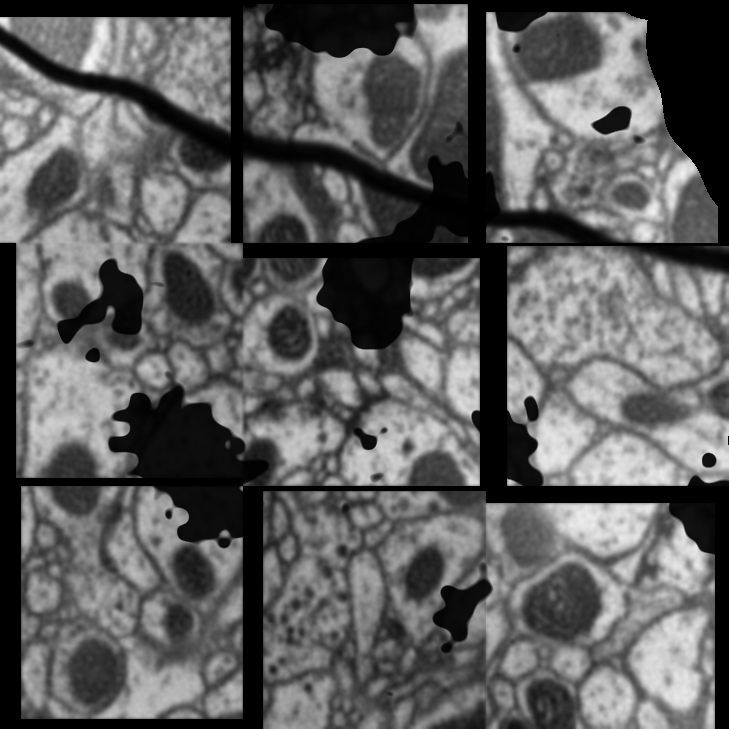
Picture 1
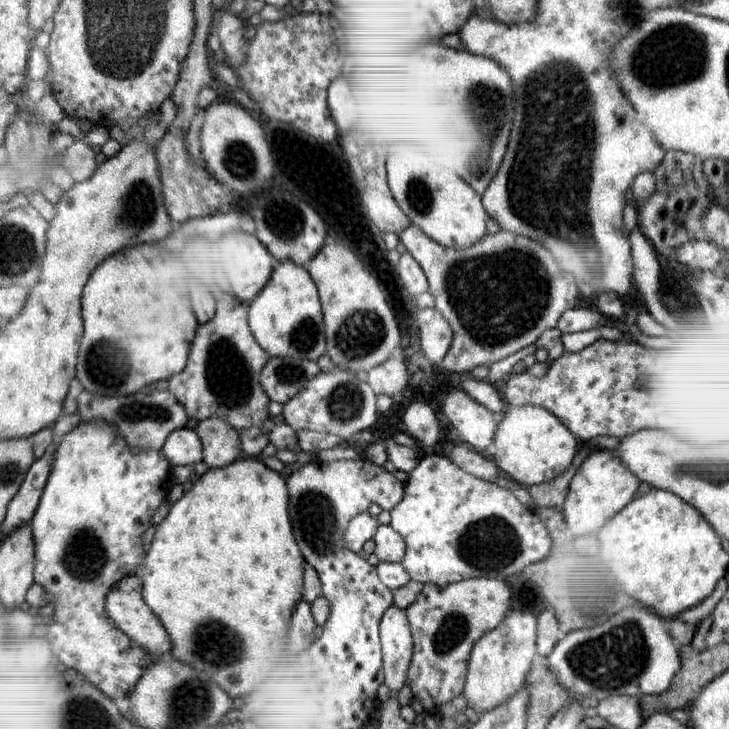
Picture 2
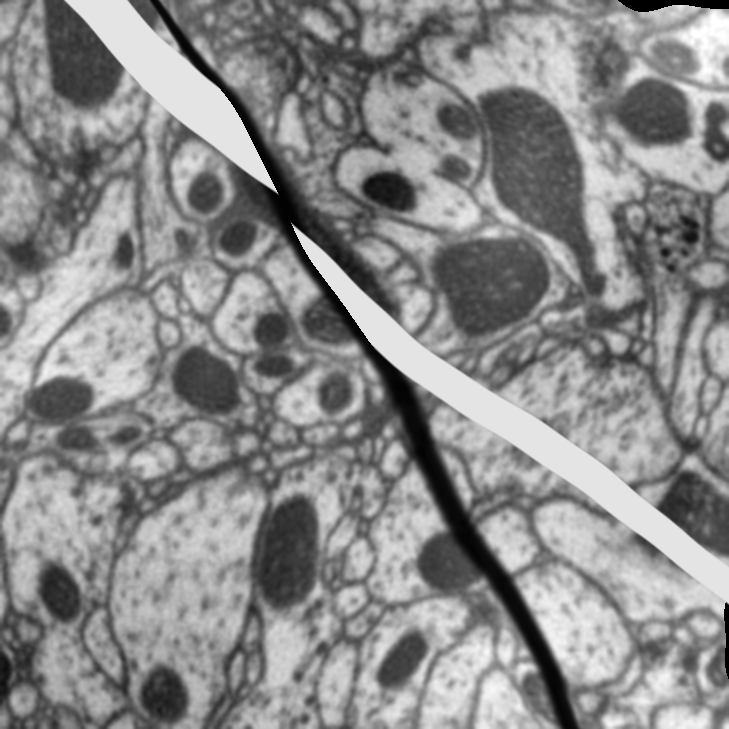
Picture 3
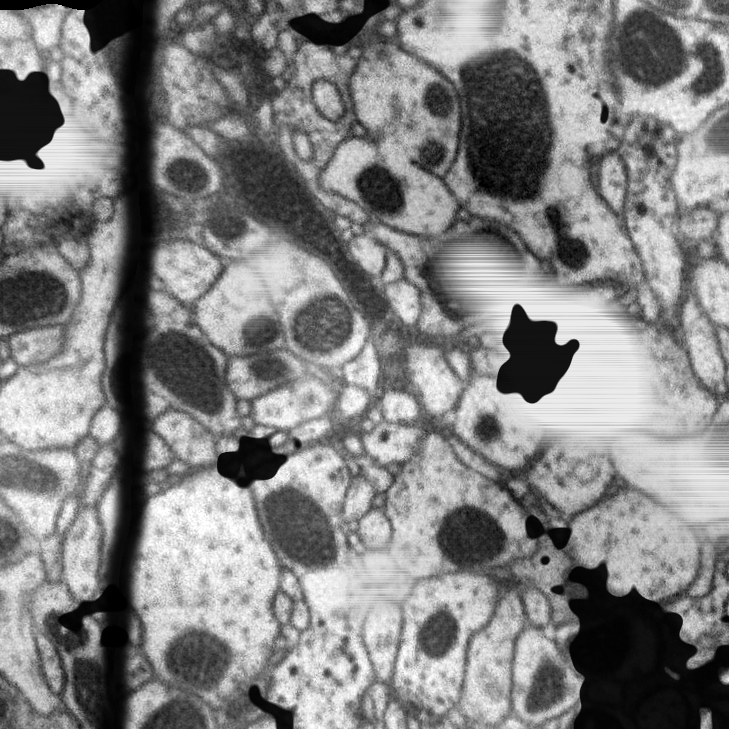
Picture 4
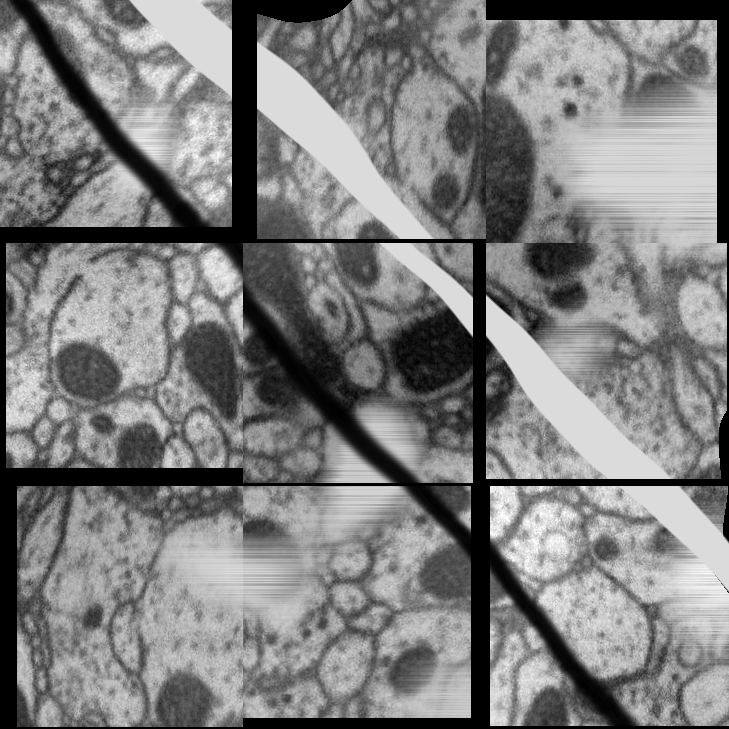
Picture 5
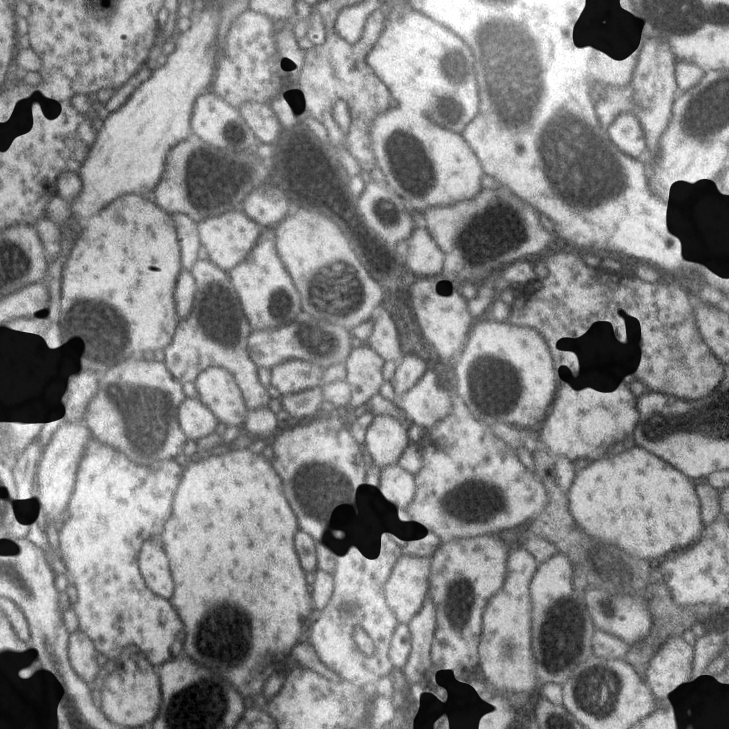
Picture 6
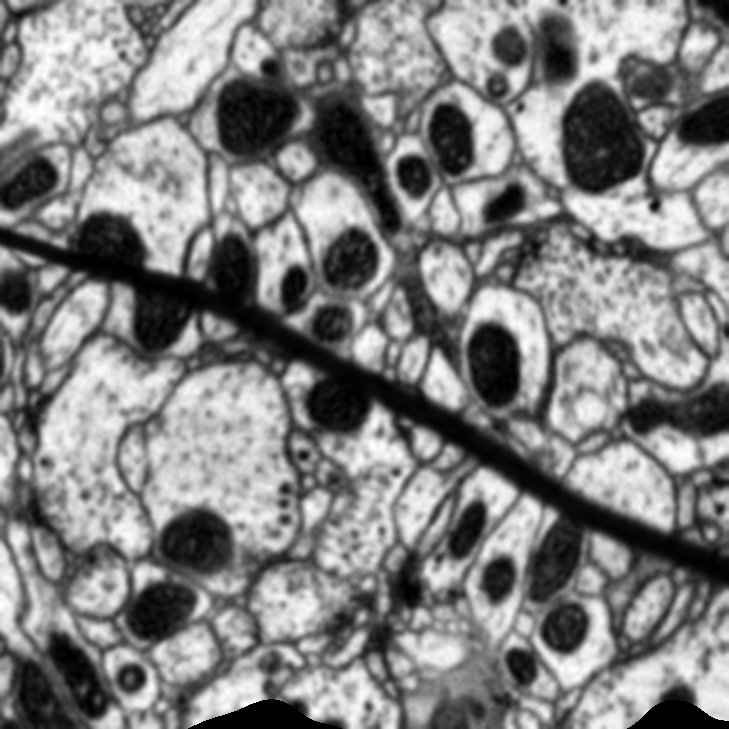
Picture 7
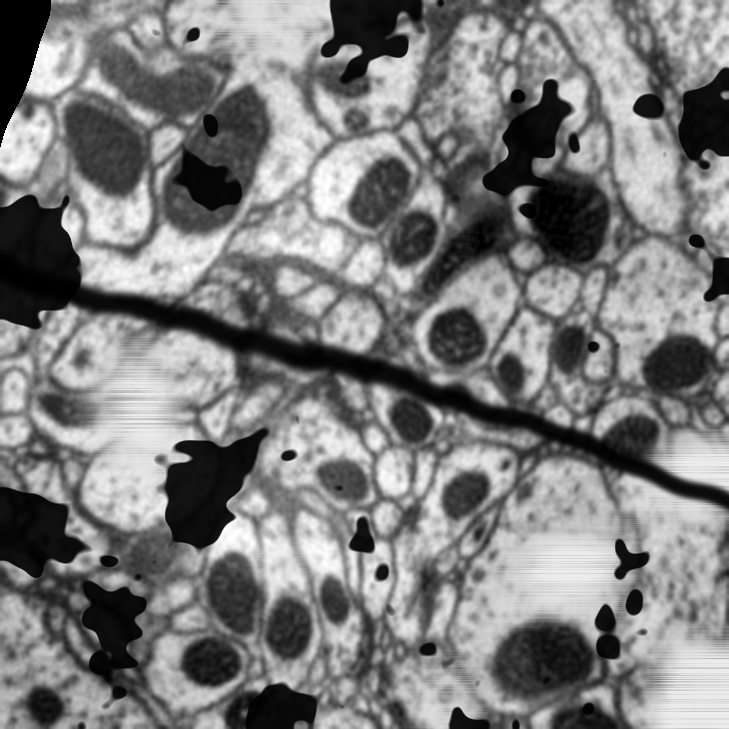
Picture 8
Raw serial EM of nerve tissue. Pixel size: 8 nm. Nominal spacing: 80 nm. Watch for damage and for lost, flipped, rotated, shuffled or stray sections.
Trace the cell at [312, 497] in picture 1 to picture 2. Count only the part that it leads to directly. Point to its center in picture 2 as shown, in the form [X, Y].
[362, 528]

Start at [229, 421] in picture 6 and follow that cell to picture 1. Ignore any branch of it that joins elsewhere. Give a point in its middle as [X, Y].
[191, 369]

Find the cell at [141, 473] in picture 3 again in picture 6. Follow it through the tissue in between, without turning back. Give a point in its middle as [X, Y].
[196, 420]

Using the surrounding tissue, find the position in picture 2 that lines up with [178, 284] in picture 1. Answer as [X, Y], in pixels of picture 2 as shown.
[217, 364]

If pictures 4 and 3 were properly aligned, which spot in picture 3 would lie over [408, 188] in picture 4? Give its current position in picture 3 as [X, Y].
[434, 194]

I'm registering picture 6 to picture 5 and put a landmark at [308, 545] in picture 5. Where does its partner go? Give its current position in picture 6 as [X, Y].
[357, 473]

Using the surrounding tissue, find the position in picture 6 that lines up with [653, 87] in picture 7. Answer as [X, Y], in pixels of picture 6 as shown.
[620, 99]

